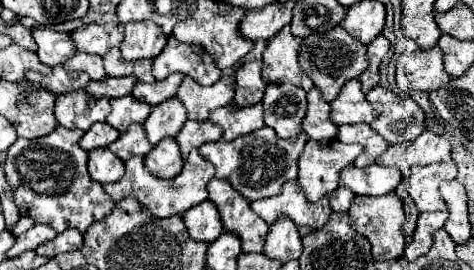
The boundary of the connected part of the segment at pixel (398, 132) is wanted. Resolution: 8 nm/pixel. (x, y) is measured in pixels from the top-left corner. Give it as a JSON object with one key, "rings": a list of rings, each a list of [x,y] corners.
{"rings":[[[380,85],[370,89],[366,99],[382,105],[380,117],[370,125],[386,139],[388,145],[414,141],[414,137],[424,131],[424,111],[414,99],[396,95],[394,91],[388,91]]]}

